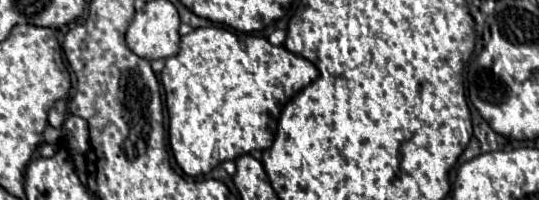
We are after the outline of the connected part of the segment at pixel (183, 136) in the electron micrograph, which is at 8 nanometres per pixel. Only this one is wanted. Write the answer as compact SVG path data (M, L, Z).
M200 27L190 35L184 35L178 55L168 57L160 73L170 117L168 139L176 163L186 175L198 177L210 173L222 161L236 159L254 149L268 149L274 143L274 131L278 127L282 107L316 77L318 69L308 59L290 53L282 45L272 45L266 37L234 33L222 27Z

